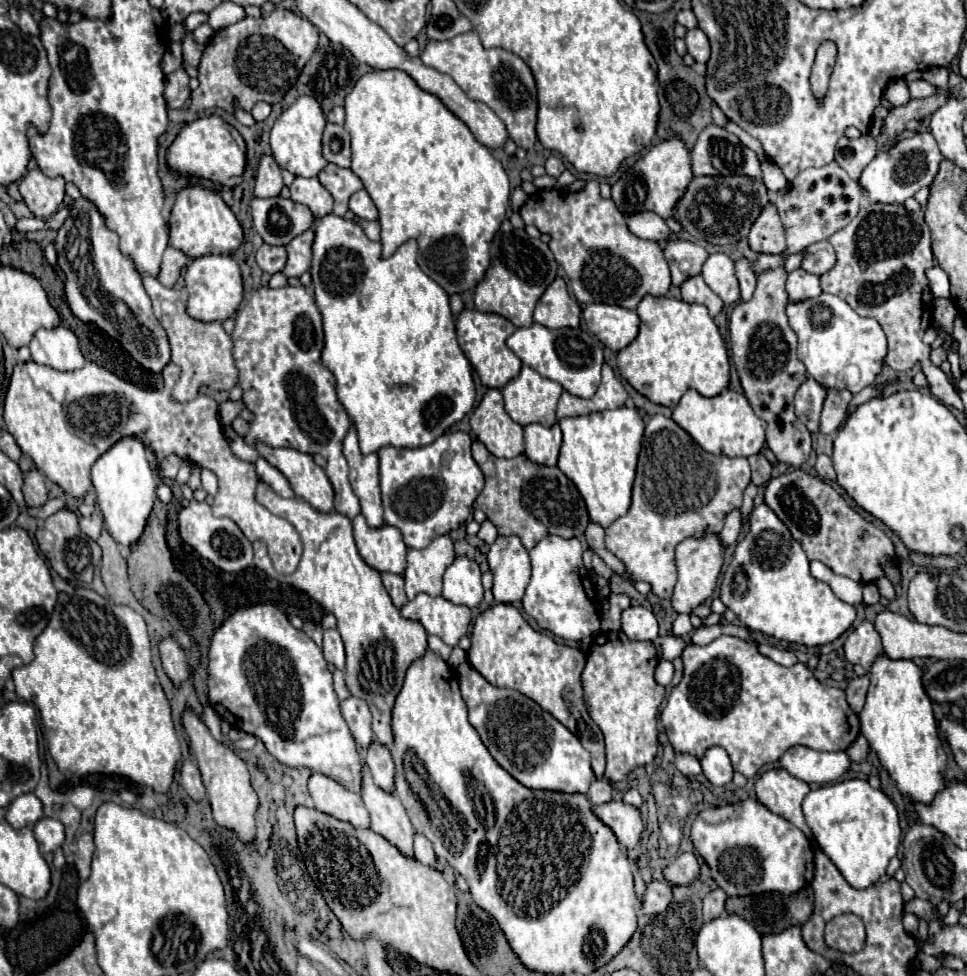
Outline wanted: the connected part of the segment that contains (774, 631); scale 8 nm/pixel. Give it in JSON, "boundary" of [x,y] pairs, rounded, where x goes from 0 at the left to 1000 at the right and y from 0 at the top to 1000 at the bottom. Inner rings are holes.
{"boundary":[[[792,516],[780,518],[776,527],[776,543],[761,557],[759,572],[745,596],[745,615],[771,643],[831,662],[862,658],[885,633],[883,621],[871,617],[854,596],[838,588],[834,566]]]}

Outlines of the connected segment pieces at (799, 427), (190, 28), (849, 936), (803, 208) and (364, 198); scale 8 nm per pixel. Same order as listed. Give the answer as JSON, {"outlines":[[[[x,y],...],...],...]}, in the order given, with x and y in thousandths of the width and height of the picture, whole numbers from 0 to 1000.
{"outlines":[[[[809,273],[782,281],[782,297],[776,307],[763,309],[755,324],[755,355],[769,406],[792,436],[792,455],[805,473],[827,480],[840,461],[836,439],[821,424],[821,404],[834,391],[831,373],[823,365],[823,342],[815,334],[811,316],[815,311],[813,277]]],[[[203,12],[203,14],[199,14],[199,16],[194,16],[190,23],[188,23],[188,27],[190,27],[190,35],[196,35],[196,33],[201,33],[207,25],[211,25],[215,20],[215,16],[213,14],[207,14],[207,12]]],[[[869,936],[854,947],[854,967],[871,975],[887,975],[893,969],[893,947],[883,936]]],[[[867,166],[827,176],[800,201],[800,211],[807,219],[809,234],[813,240],[813,256],[807,262],[819,262],[842,248],[856,246],[862,238],[877,232],[889,215],[891,201],[893,199],[889,191],[877,180],[877,176]]],[[[372,195],[372,197],[368,197],[368,199],[362,203],[362,215],[364,215],[370,223],[391,225],[391,213],[387,211],[387,207],[385,207],[385,203],[381,201],[378,195]]]]}

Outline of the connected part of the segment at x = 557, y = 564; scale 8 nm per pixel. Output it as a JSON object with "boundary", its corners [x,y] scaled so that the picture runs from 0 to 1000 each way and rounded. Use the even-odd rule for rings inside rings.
{"boundary":[[[565,549],[548,564],[550,592],[540,613],[540,621],[558,643],[569,645],[583,656],[602,656],[620,645],[618,607],[610,586],[602,580],[602,566],[598,551],[583,553],[579,549]]]}

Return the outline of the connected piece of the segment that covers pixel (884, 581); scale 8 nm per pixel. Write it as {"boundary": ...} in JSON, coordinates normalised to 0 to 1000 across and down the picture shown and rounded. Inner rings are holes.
{"boundary":[[[910,592],[906,594],[906,600],[910,605],[910,611],[918,613],[918,615],[927,615],[927,605],[925,605],[925,598],[918,594],[918,592]]]}

